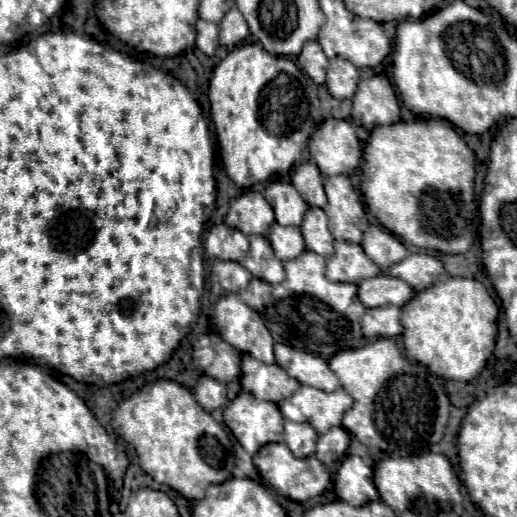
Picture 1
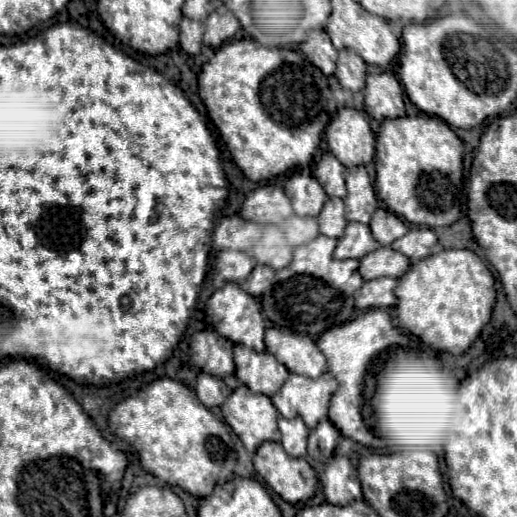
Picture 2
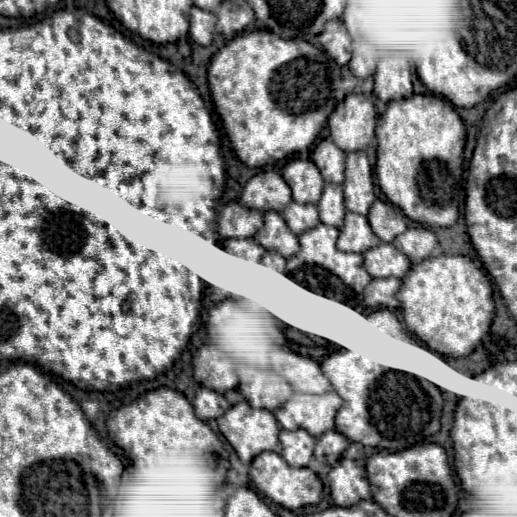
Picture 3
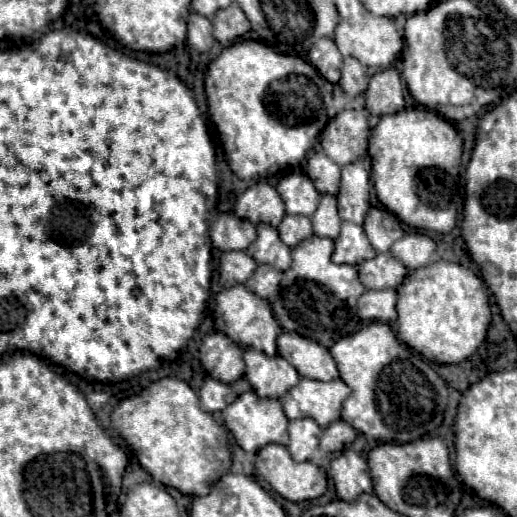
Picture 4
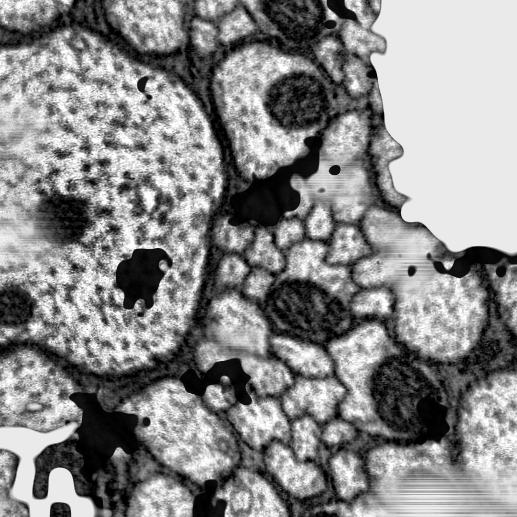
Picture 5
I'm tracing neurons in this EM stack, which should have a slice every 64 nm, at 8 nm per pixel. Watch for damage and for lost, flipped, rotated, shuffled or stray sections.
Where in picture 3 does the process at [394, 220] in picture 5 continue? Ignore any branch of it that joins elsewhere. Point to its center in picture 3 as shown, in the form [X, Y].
[387, 222]

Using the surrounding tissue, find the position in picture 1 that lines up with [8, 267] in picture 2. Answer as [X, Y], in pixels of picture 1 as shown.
[15, 269]

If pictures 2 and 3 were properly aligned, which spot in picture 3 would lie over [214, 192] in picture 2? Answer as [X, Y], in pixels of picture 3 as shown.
[213, 182]

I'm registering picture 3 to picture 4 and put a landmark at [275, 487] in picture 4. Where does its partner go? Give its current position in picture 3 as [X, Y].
[271, 495]

